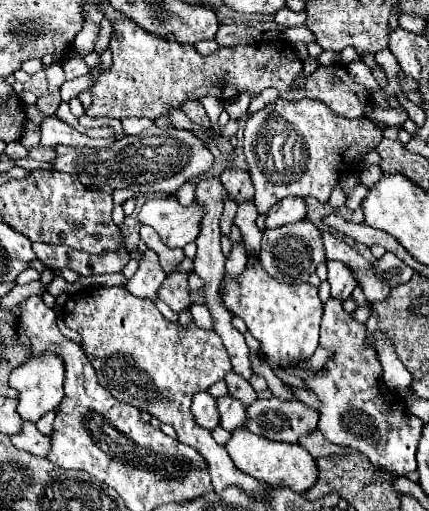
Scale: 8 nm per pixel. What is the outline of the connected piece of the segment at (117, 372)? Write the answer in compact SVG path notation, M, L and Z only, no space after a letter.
M87 287L69 295L63 307L63 321L81 335L85 355L97 371L103 389L115 399L151 413L161 423L169 423L181 443L195 447L207 459L217 493L227 485L239 485L255 495L261 493L263 483L239 471L225 447L213 441L211 431L195 425L191 417L191 397L207 391L231 371L231 361L215 331L201 329L195 323L193 329L177 321L171 323L149 299L133 297L125 287Z

